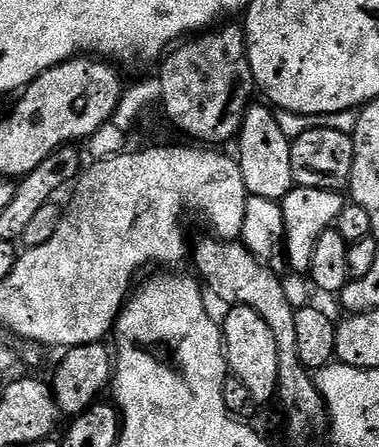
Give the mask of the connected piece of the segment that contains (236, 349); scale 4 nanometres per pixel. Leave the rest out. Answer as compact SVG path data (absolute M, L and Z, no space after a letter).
M249 307L227 308L228 316L222 319L224 332L224 358L228 360L228 370L246 389L250 389L250 397L254 397L257 405L264 405L277 398L280 378L278 377L278 345L274 341L274 333L270 333L270 325L254 313Z

